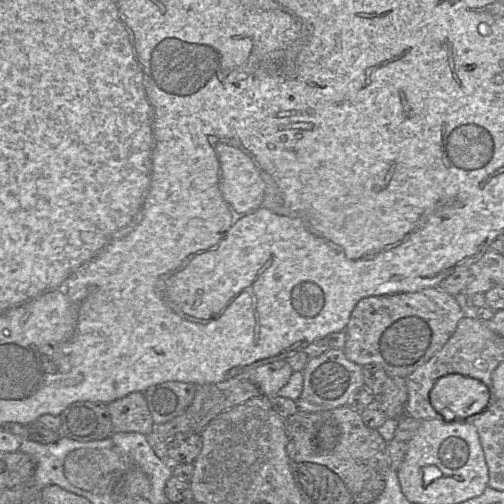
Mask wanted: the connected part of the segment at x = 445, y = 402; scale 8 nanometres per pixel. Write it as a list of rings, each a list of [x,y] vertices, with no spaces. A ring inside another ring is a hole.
[[[460,374],[441,377],[429,394],[430,404],[444,421],[465,421],[482,413],[492,399],[486,384]]]

